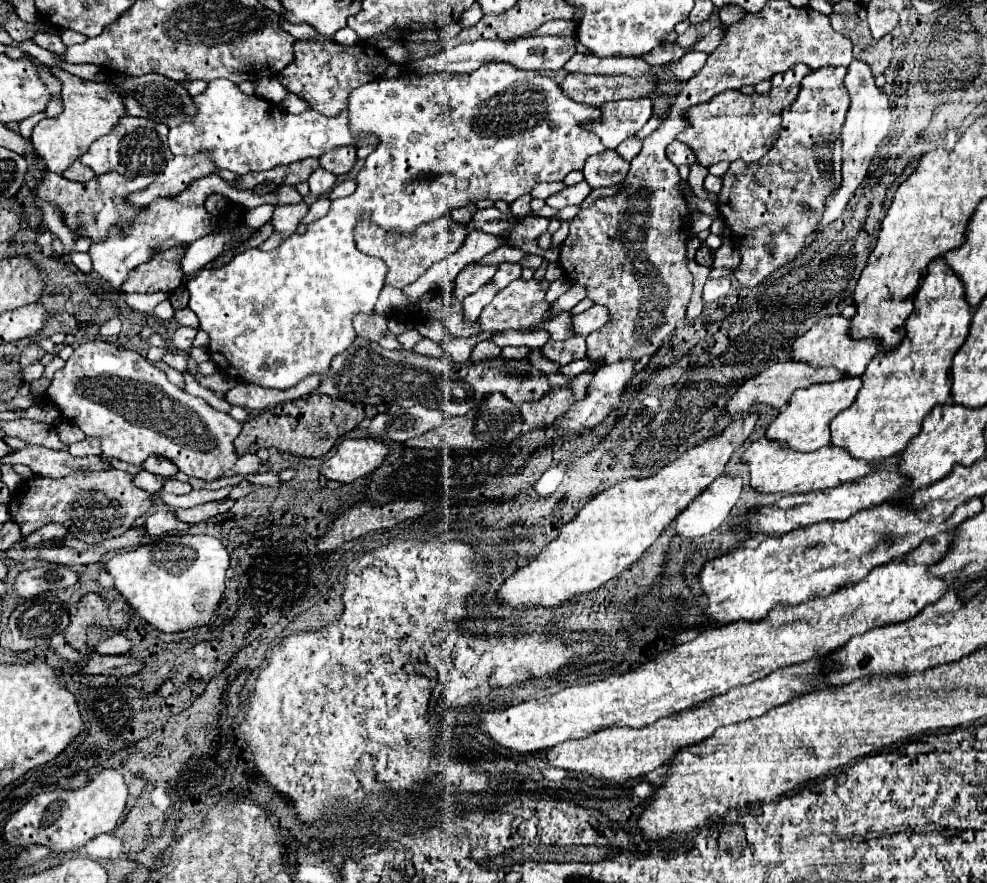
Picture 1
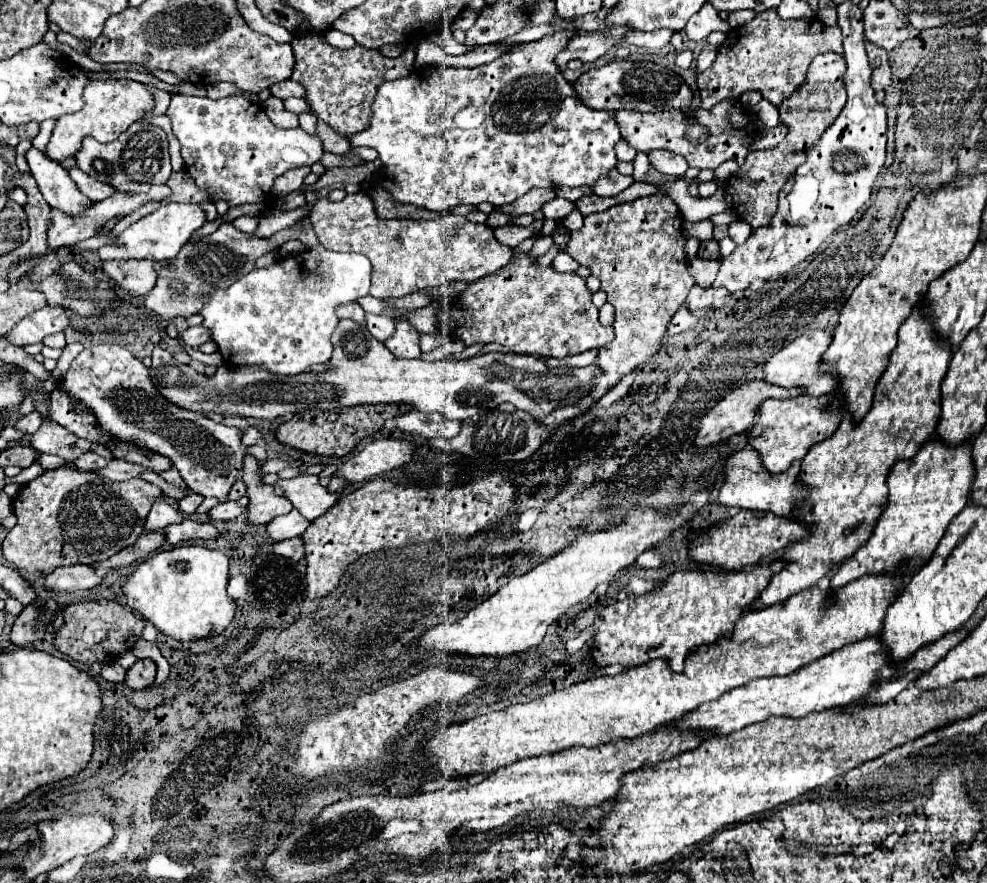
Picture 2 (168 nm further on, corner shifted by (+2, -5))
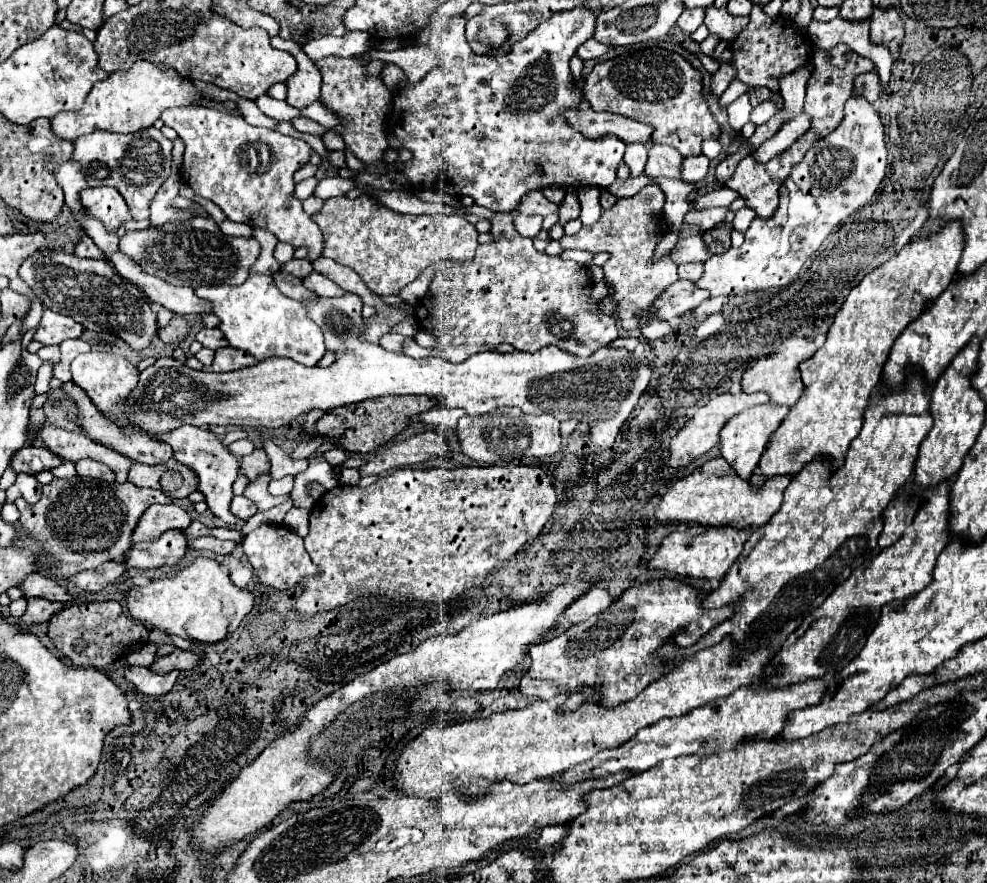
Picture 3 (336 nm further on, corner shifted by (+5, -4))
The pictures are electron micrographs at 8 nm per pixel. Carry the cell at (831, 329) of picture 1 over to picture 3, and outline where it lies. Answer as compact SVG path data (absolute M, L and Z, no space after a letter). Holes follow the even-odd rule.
M791 337L787 341L783 341L783 345L779 347L777 353L769 355L769 357L763 357L759 361L755 361L741 377L741 389L745 393L755 393L755 391L763 391L771 397L769 403L773 405L781 405L781 407L793 407L799 397L803 395L805 387L799 379L799 363L801 361L807 361L809 357L813 357L813 353L817 351L815 343L805 339L805 337Z

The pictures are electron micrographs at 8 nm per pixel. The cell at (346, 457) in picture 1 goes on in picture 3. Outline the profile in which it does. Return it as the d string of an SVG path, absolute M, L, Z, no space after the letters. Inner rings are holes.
M425 431L407 441L389 443L387 449L377 451L375 457L371 457L371 461L363 465L359 471L363 477L381 475L389 469L399 469L419 461L427 461L431 457L445 457L447 453L449 453L447 437L437 431Z

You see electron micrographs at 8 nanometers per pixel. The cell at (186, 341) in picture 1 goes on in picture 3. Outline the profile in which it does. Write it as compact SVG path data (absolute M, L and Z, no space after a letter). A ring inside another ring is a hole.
M201 329L199 333L197 333L197 337L195 337L203 347L207 347L207 349L213 349L213 351L217 351L217 349L221 349L221 347L227 347L227 339L223 337L223 333L219 333L219 329Z

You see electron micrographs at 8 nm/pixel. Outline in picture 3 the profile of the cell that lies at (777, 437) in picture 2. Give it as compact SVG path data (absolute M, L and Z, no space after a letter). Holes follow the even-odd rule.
M757 405L757 407L751 407L735 417L731 417L731 421L727 421L727 425L723 425L721 433L719 433L719 449L721 449L721 455L725 457L725 461L731 465L731 469L743 477L743 479L749 479L753 475L753 469L755 465L759 463L765 447L767 447L767 441L769 437L777 431L777 427L781 425L781 421L785 419L787 415L787 407L775 407L775 405Z

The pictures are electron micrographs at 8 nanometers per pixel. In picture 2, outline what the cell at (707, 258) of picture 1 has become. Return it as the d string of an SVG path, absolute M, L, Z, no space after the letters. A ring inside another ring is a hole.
M710 240L710 242L702 242L700 244L700 250L698 250L698 256L700 258L720 258L720 250L718 250L718 242L716 240Z

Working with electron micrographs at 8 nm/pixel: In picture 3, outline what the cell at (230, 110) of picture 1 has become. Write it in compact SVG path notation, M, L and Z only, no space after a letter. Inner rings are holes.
M173 107L167 109L161 119L165 125L173 127L177 135L185 141L185 157L181 167L181 179L195 191L195 195L205 197L221 207L221 211L231 221L245 223L253 229L263 229L273 233L279 241L293 245L295 249L307 247L307 261L315 261L323 253L323 235L313 219L303 211L301 201L295 197L295 181L293 173L309 163L311 147L301 141L271 129L259 129L249 125L243 117L233 117L221 109L211 107Z

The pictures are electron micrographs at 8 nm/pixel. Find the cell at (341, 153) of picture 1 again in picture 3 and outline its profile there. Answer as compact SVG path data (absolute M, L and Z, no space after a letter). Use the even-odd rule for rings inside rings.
M295 117L295 121L291 121L291 125L293 125L297 131L301 131L301 133L319 133L319 135L325 133L325 127L323 127L323 125L315 123L315 121L311 121L311 119L305 119L305 117Z

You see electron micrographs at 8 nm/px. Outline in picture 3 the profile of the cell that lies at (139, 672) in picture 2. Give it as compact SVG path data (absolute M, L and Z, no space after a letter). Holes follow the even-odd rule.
M163 645L159 647L157 659L151 665L151 669L157 673L169 673L173 669L187 671L187 669L195 669L199 663L201 663L201 655L197 651L193 649L183 651L183 649L177 649L175 645Z

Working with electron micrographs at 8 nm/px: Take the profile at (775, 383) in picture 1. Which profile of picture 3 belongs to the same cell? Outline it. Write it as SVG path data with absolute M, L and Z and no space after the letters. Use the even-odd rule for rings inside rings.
M721 393L717 397L713 397L707 405L699 407L699 411L695 413L695 417L691 417L679 431L677 435L671 439L669 443L669 459L667 459L667 465L673 467L673 469L681 469L685 465L689 465L691 461L699 459L703 453L707 453L711 447L715 447L719 443L719 431L723 429L723 425L737 413L741 413L743 409L749 409L749 407L755 407L759 403L767 403L769 401L769 395L765 393Z

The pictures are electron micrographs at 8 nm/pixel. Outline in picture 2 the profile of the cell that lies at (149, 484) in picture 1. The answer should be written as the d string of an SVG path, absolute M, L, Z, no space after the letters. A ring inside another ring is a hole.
M164 498L154 500L154 504L150 508L150 514L146 518L146 528L148 530L162 530L168 524L178 524L178 522L182 522L182 514L176 508L166 504Z

